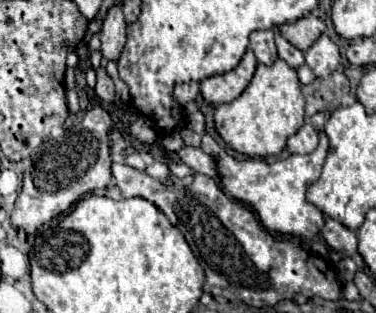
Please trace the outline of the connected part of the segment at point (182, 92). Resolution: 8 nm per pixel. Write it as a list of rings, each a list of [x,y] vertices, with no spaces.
[[[180,83],[180,85],[176,85],[176,89],[174,89],[174,99],[176,99],[180,105],[186,105],[188,101],[194,101],[198,93],[200,93],[200,85],[198,85],[198,83]]]

